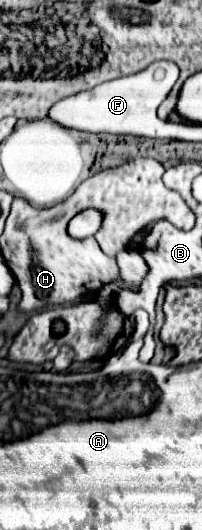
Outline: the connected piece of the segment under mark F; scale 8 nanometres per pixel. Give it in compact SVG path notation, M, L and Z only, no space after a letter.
M153 62L143 72L123 76L117 80L109 80L91 90L85 90L85 92L59 100L49 110L49 118L65 128L93 132L93 134L105 132L105 134L129 134L129 136L159 138L157 106L167 97L176 83L179 73L180 70L174 62Z

